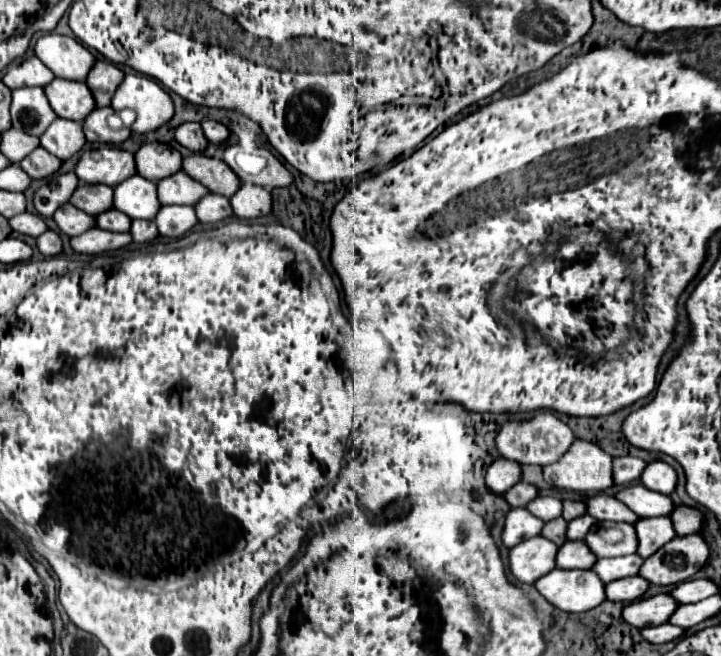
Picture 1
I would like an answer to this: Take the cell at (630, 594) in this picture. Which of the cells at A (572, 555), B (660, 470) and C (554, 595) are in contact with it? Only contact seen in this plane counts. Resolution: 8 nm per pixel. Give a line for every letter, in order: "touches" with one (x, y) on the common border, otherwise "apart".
A: apart
B: apart
C: touches (604, 592)

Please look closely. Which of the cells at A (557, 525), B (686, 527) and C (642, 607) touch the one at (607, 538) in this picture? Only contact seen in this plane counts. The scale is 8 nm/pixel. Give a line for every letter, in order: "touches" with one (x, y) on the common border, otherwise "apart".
A: apart
B: apart
C: apart

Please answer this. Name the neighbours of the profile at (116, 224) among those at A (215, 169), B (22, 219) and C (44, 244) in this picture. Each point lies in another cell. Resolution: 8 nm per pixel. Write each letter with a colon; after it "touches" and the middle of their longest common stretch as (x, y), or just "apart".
A: apart
B: apart
C: apart

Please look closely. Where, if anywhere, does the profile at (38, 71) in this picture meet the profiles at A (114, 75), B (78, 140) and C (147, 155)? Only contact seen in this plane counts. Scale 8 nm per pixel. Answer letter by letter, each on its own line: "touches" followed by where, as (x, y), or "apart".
A: apart
B: apart
C: apart

